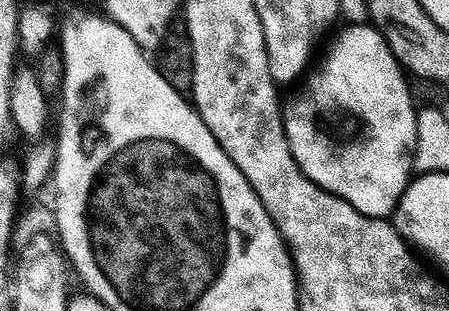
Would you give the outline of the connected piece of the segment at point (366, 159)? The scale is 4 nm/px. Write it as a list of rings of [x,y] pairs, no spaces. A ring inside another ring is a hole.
[[[352,24],[344,29],[348,30],[333,40],[320,67],[303,79],[304,87],[289,102],[287,99],[283,103],[286,140],[298,168],[302,168],[314,184],[346,200],[346,204],[366,216],[388,218],[396,213],[396,206],[414,174],[418,106],[412,103],[405,71],[391,54],[380,31],[371,24]]]

